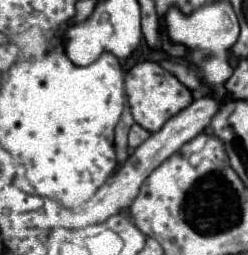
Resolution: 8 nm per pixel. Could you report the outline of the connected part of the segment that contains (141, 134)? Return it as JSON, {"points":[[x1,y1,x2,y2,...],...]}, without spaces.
{"points":[[135,123,135,125,129,129,129,147,131,147,131,149,139,147,139,145,149,137,149,135,151,135,151,133,149,133,147,129,143,129,141,125]]}

